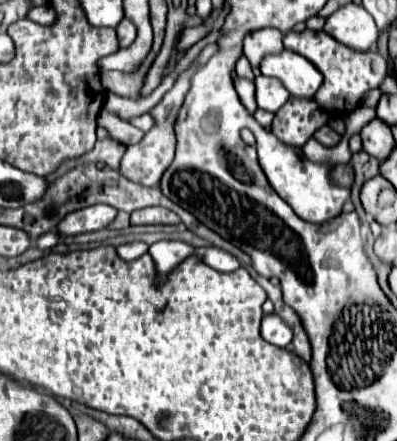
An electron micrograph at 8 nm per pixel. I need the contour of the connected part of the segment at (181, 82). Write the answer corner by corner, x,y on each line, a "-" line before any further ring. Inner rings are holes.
215,45
203,47
203,51
197,55
197,59
191,63
191,67
177,75
175,85
171,87
171,91
167,91
167,93
163,95
163,99
149,111
149,115
155,119
155,127
145,133
145,137
143,137
141,143
127,147
127,151
125,151
123,159
121,159
121,173
123,173
123,175
149,175
149,187
159,185
159,179
161,179
163,171
165,171
165,169
171,165
171,161
173,161
173,149
175,149
175,133
173,133
173,127
175,127
175,119
177,119
179,107
183,105
185,93
189,91
191,75
201,67
201,63
205,63
205,61
213,55
215,49
217,49

